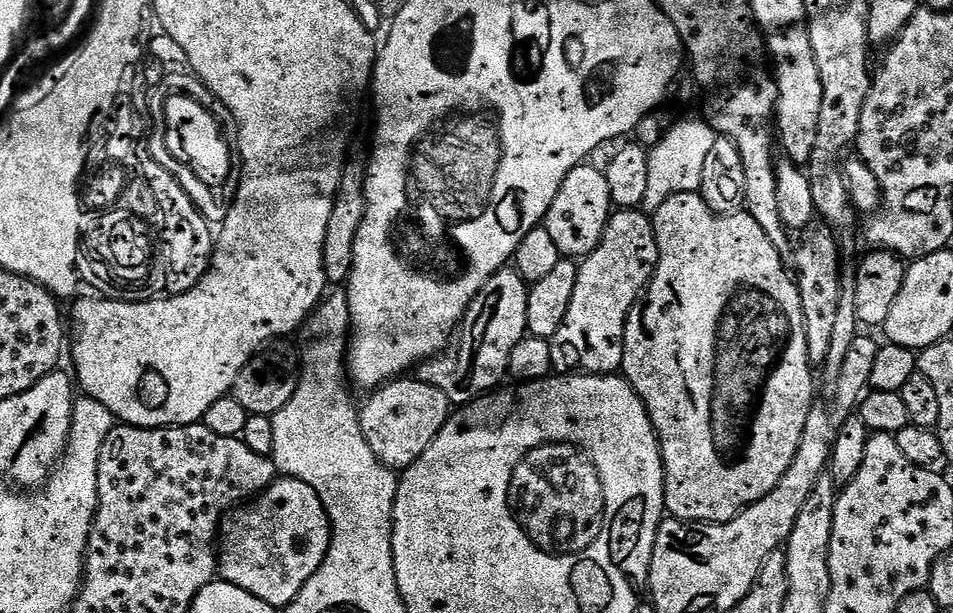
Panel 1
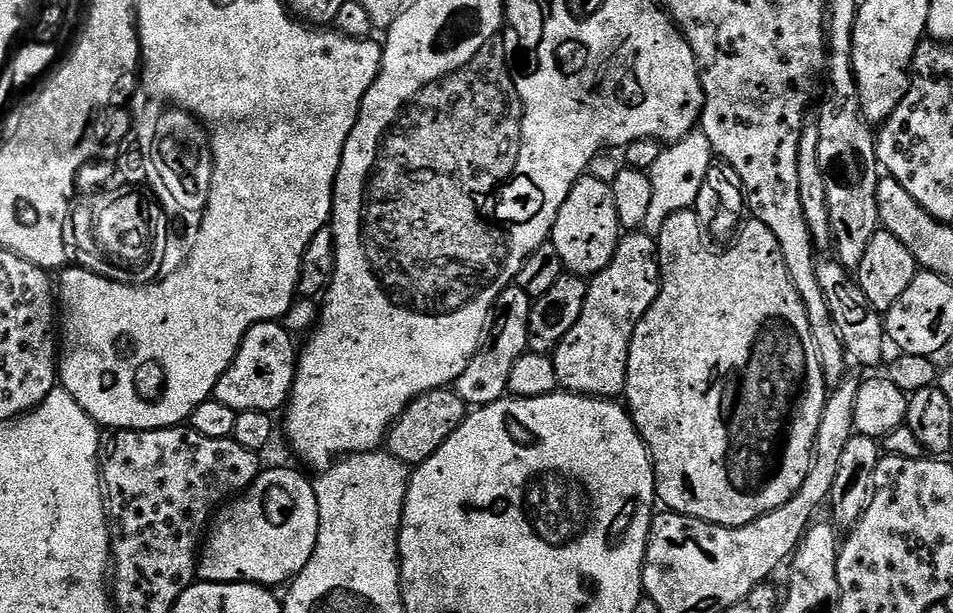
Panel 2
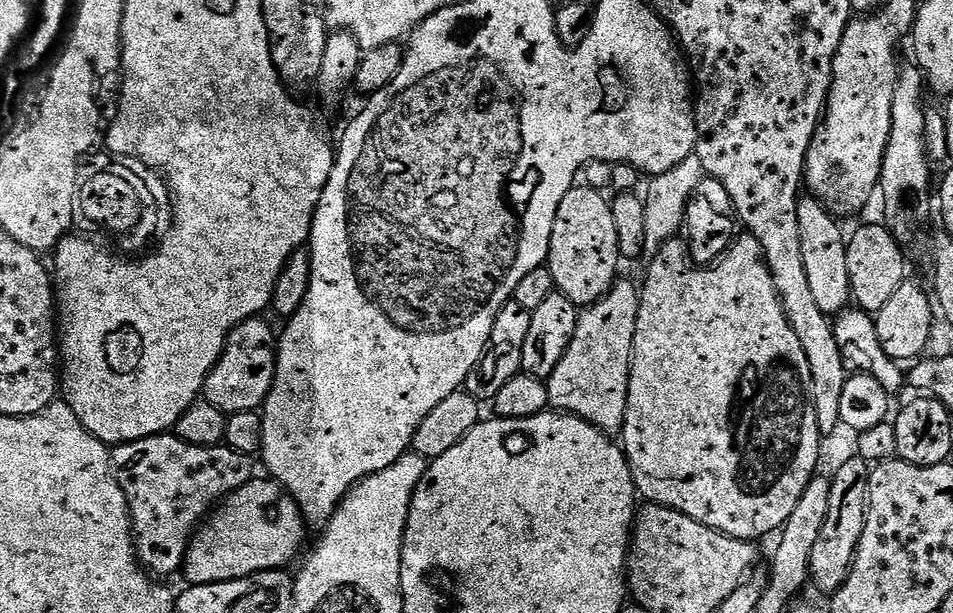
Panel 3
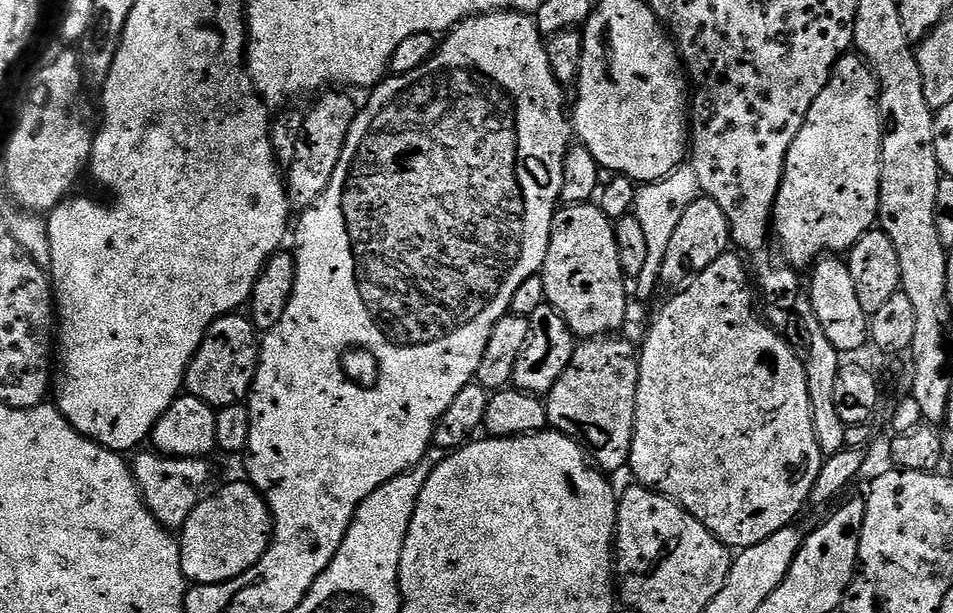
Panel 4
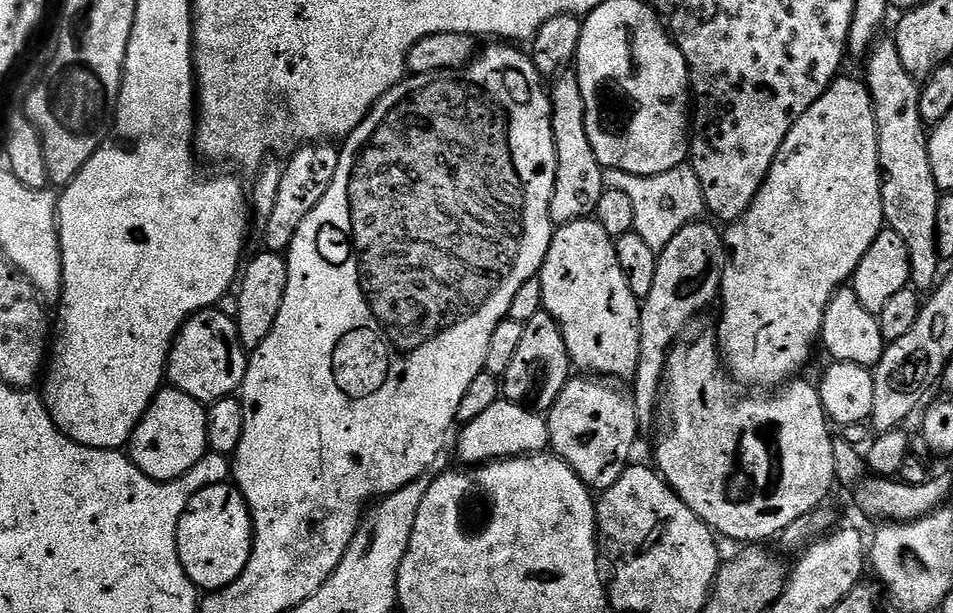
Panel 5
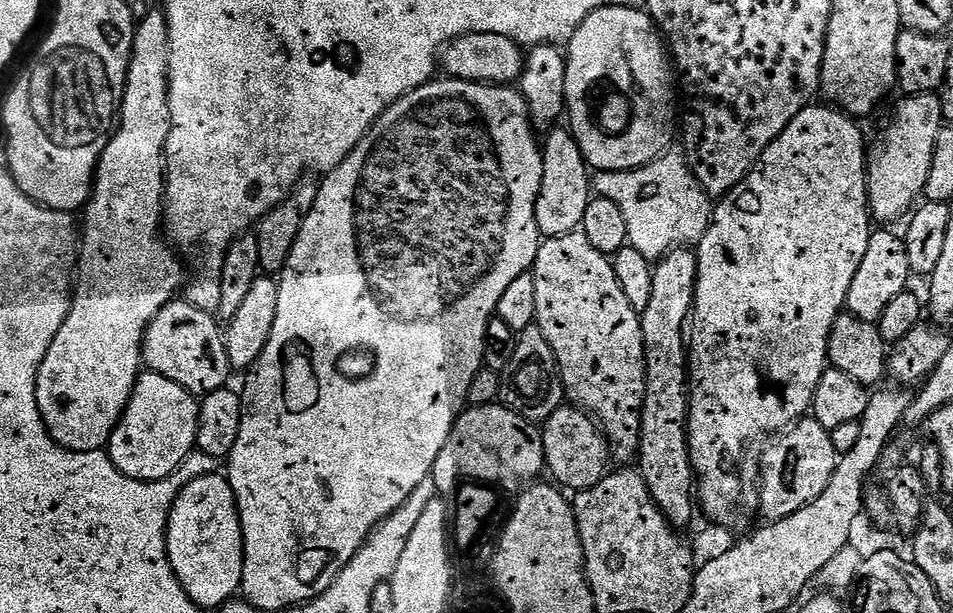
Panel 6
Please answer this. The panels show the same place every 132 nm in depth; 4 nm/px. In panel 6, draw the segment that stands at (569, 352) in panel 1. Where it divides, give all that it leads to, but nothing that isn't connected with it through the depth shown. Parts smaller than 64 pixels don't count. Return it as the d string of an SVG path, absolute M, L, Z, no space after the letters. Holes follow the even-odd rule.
M561 406L551 418L544 421L542 431L546 472L553 476L551 479L561 489L572 494L581 492L597 484L609 471L608 441L599 423L589 413L575 406Z

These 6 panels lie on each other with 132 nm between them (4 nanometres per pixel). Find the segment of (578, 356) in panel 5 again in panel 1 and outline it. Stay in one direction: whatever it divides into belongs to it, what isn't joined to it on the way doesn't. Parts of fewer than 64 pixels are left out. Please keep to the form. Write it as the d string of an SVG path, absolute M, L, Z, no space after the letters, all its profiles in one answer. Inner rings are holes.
M588 162L582 163L566 174L550 210L544 216L542 227L550 230L550 238L554 238L554 246L558 246L564 258L583 258L591 254L599 246L608 225L608 217L614 211L610 186L603 171L590 165Z

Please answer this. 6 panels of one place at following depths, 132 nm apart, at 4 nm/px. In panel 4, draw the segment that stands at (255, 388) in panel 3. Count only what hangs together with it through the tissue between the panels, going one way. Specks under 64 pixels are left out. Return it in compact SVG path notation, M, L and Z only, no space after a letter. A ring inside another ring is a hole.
M244 314L223 316L212 323L184 379L187 395L196 396L217 410L247 401L256 377L256 367L260 365L261 337L251 319L240 315Z

